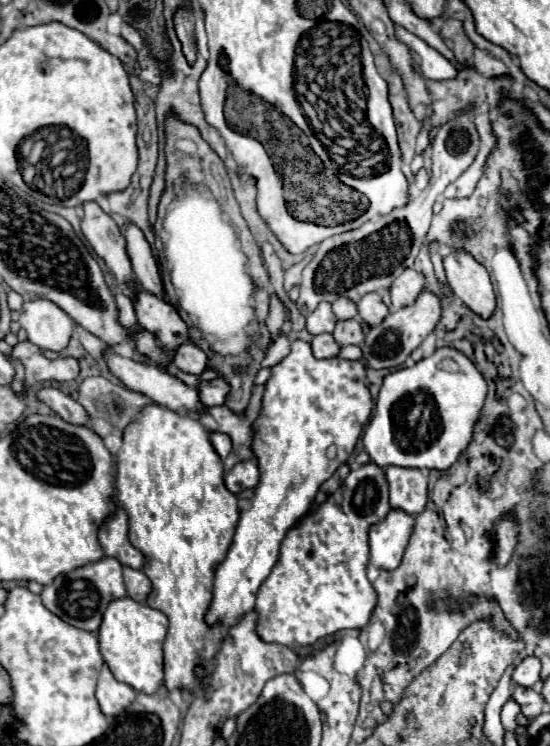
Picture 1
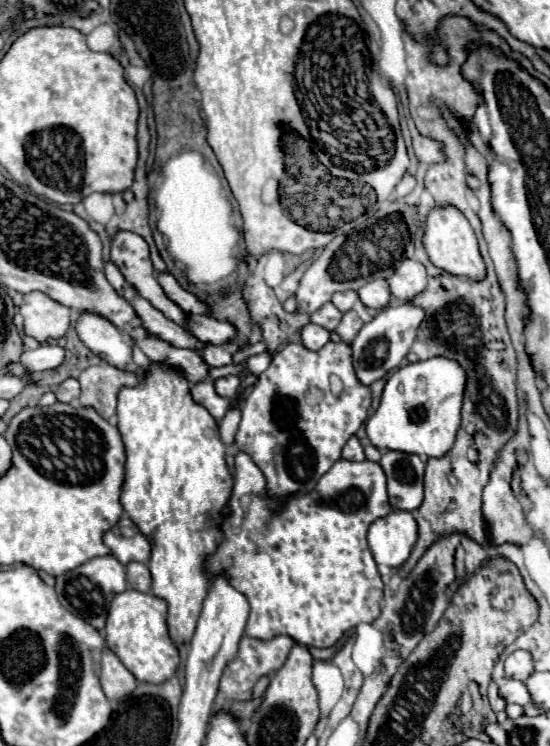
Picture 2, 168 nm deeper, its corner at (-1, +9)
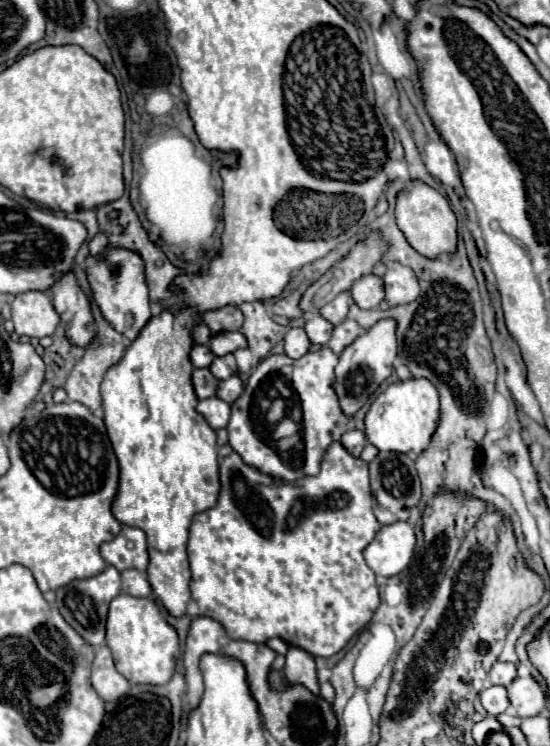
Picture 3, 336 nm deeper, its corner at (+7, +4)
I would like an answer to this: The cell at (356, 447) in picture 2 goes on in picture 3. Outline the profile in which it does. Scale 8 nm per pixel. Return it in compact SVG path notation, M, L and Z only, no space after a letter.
M350 430L342 434L340 442L344 444L344 448L348 448L348 452L352 452L352 456L360 456L362 448L368 444L368 438L362 430Z

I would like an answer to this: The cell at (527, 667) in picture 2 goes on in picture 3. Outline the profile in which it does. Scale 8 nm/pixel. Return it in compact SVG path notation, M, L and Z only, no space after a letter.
M496 662L490 670L490 684L508 686L516 678L516 666L512 662Z

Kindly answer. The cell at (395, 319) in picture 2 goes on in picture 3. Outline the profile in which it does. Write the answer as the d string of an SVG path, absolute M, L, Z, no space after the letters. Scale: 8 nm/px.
M380 320L370 330L366 330L360 338L356 338L342 354L334 368L336 382L334 392L340 402L340 410L344 416L354 416L368 398L378 390L378 386L392 374L392 362L396 358L396 322L394 320Z

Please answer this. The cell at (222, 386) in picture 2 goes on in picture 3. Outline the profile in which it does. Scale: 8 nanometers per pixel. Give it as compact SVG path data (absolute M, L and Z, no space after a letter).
M234 374L234 376L230 376L228 380L222 380L222 382L220 382L216 396L218 396L218 398L222 398L224 402L232 404L232 402L242 394L242 390L244 390L242 380L240 380L240 376L238 376L238 374Z

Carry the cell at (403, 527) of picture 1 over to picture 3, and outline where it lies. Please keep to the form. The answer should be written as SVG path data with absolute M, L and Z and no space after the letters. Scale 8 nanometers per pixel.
M394 522L382 526L376 538L364 550L366 564L378 576L396 576L412 560L416 546L414 528L408 522Z

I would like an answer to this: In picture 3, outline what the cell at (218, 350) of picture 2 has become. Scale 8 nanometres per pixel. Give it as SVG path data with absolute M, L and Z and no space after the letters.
M228 354L228 356L222 356L222 358L216 358L212 364L210 364L210 370L212 374L218 378L218 380L226 380L230 376L234 376L238 372L238 366L236 366L236 358L234 354Z

